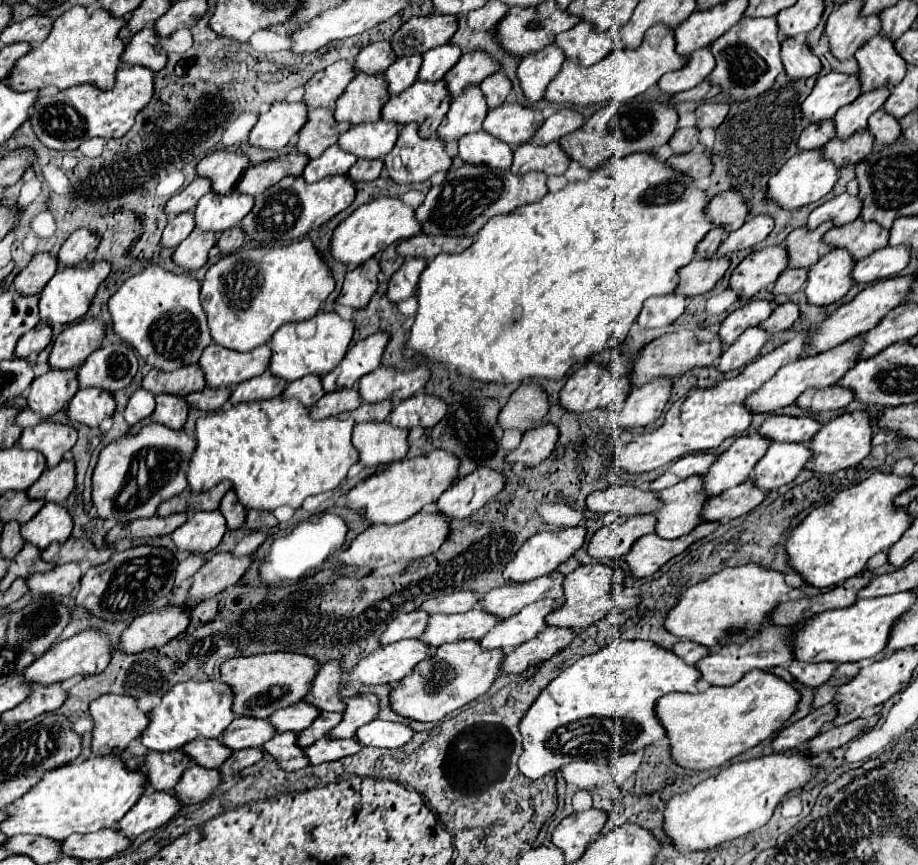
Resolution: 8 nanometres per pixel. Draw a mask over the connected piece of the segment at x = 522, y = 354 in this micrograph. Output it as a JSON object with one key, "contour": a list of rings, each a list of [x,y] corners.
{"contour":[[[634,153],[634,155],[626,155],[622,159],[610,159],[604,167],[600,167],[586,181],[572,181],[562,191],[548,193],[538,203],[522,205],[514,213],[492,217],[488,221],[488,225],[484,225],[480,229],[474,243],[466,251],[462,251],[458,255],[442,253],[442,255],[434,257],[428,263],[428,267],[422,271],[420,281],[418,281],[418,291],[416,291],[418,313],[416,313],[416,321],[410,329],[410,339],[406,341],[406,347],[404,347],[404,357],[408,361],[412,361],[414,355],[424,357],[432,363],[442,365],[448,371],[458,373],[460,377],[474,379],[480,383],[510,385],[510,383],[520,383],[524,379],[554,379],[554,381],[562,379],[572,365],[584,363],[602,351],[616,349],[618,345],[622,345],[628,337],[632,323],[640,315],[646,299],[674,293],[674,289],[678,285],[678,269],[692,261],[698,241],[712,227],[712,223],[704,215],[706,201],[708,201],[706,193],[702,189],[694,187],[690,177],[686,177],[684,173],[672,171],[664,163],[654,161],[654,155],[650,155],[650,153]]]}

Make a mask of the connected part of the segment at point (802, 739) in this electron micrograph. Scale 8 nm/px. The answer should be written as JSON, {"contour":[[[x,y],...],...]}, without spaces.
{"contour":[[[836,701],[830,707],[820,707],[814,709],[810,715],[806,715],[804,719],[784,727],[778,737],[772,741],[772,749],[774,751],[784,751],[784,749],[796,749],[802,747],[806,741],[810,741],[812,737],[816,737],[822,727],[830,721],[834,721],[834,717],[838,715],[836,711]]]}

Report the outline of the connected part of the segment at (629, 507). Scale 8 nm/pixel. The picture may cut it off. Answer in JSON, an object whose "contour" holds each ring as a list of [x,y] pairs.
{"contour":[[[632,485],[610,487],[590,493],[586,499],[586,507],[600,515],[612,511],[620,515],[654,513],[654,509],[658,509],[658,493],[650,493],[650,489],[640,489]]]}

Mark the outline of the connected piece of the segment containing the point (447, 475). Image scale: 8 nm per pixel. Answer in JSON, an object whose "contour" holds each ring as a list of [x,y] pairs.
{"contour":[[[432,451],[430,455],[420,455],[414,459],[398,461],[388,465],[384,471],[370,475],[368,479],[360,481],[346,493],[346,507],[348,509],[364,509],[364,521],[368,525],[394,525],[402,523],[408,517],[422,511],[426,505],[432,505],[444,489],[456,479],[458,459],[452,457],[448,451]]]}

